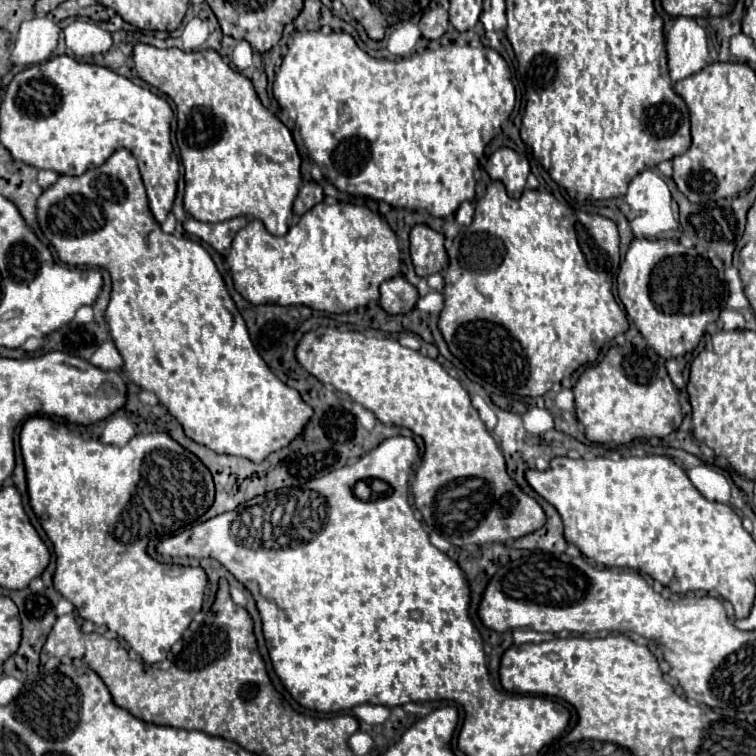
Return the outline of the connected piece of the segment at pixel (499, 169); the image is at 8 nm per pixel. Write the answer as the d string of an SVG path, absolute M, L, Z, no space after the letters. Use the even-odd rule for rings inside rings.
M498 148L486 164L486 172L490 178L504 182L510 198L520 198L526 186L526 176L530 172L528 160L520 154L516 154L510 148Z

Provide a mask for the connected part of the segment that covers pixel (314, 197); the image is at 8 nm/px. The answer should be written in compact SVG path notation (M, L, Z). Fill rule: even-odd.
M306 182L304 186L300 188L300 194L298 198L294 200L294 212L298 216L306 214L314 204L318 204L323 201L325 195L323 188L316 182Z

